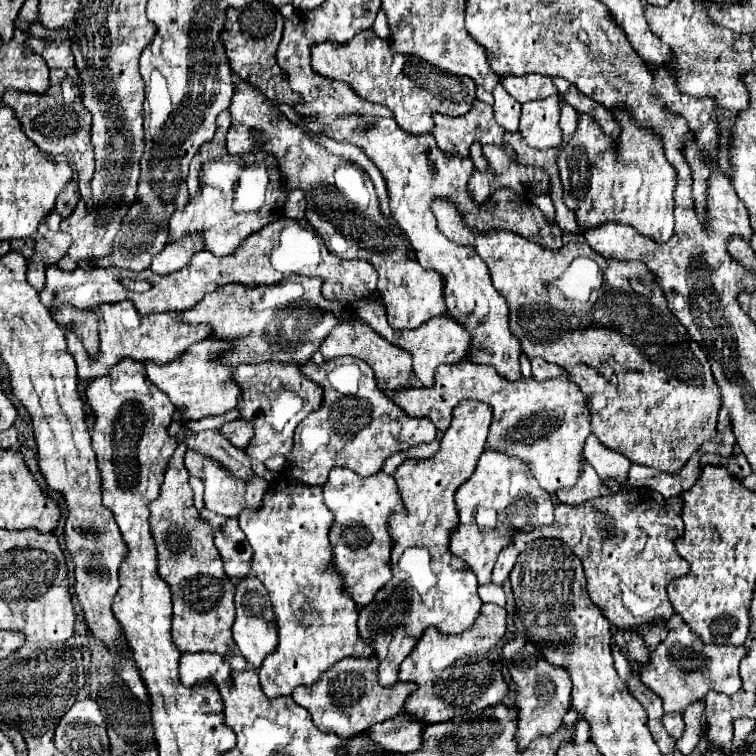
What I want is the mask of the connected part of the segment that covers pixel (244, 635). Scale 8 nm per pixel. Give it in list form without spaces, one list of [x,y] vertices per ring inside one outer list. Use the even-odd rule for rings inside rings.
[[[256,577],[240,579],[236,583],[236,599],[234,599],[234,603],[236,603],[236,619],[234,619],[234,625],[232,625],[234,641],[236,641],[238,649],[240,649],[240,653],[246,657],[246,661],[252,667],[260,667],[262,659],[268,653],[272,653],[276,649],[276,645],[278,645],[278,639],[276,639],[278,631],[276,631],[272,605],[270,605],[266,587]]]

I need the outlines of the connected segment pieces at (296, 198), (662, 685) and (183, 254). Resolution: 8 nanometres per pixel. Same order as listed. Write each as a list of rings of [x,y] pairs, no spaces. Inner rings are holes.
[[[292,191],[286,199],[286,207],[284,207],[284,217],[292,217],[292,219],[304,219],[306,213],[306,201],[304,201],[304,193],[302,191]]]
[[[682,629],[670,631],[666,641],[660,641],[658,647],[652,651],[652,663],[648,663],[644,671],[640,671],[640,681],[662,699],[666,713],[674,713],[674,711],[682,713],[688,703],[696,699],[704,699],[708,691],[734,695],[740,689],[738,665],[740,659],[746,655],[744,647],[718,647],[718,645],[704,645],[700,641],[698,657],[692,657],[692,661],[688,661],[684,651],[688,647],[692,649],[696,643],[688,643],[684,635],[686,633],[682,633]]]
[[[184,237],[180,241],[172,241],[152,259],[150,269],[160,277],[180,271],[188,267],[188,263],[192,261],[192,255],[202,251],[202,247],[204,247],[204,241],[200,241],[200,237]]]

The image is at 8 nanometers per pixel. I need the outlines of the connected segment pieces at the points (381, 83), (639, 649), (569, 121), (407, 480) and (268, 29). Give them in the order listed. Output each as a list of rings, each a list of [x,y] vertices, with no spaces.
[[[372,29],[356,35],[348,43],[318,43],[312,51],[312,69],[322,77],[348,83],[358,97],[380,103],[394,113],[402,131],[410,135],[432,133],[432,115],[444,113],[450,117],[464,115],[476,101],[476,87],[468,77],[458,77],[410,55],[390,53],[386,39],[380,39]]]
[[[618,631],[618,633],[614,635],[614,641],[616,641],[616,645],[620,647],[620,651],[622,651],[626,657],[636,659],[636,661],[640,663],[640,667],[646,665],[650,649],[644,645],[642,637],[638,637],[634,631]]]
[[[564,99],[560,103],[560,127],[562,129],[563,142],[568,143],[575,133],[577,127],[577,112],[569,104],[566,104]]]
[[[462,401],[452,413],[452,425],[440,439],[440,449],[432,459],[406,459],[394,473],[404,511],[392,513],[388,533],[392,539],[392,581],[362,607],[358,615],[358,635],[374,649],[378,659],[378,683],[392,687],[398,683],[398,667],[412,653],[420,635],[428,627],[444,633],[460,633],[472,627],[480,613],[478,581],[472,569],[448,549],[450,531],[458,525],[454,493],[474,473],[484,451],[492,409],[482,401]]]
[[[256,1],[244,9],[228,9],[224,31],[220,33],[220,37],[224,41],[230,67],[234,69],[234,73],[238,73],[240,79],[250,81],[272,103],[286,103],[290,107],[296,107],[300,103],[300,97],[294,95],[294,91],[288,85],[286,73],[276,63],[276,51],[282,39],[282,29],[284,29],[282,13],[272,3]]]

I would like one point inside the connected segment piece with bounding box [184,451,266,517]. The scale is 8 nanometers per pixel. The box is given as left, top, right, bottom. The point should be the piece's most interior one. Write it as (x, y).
(223, 495)

